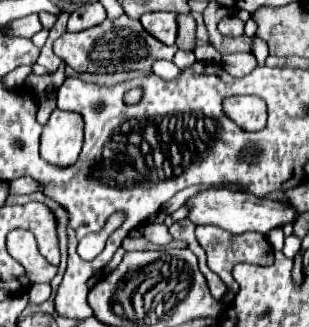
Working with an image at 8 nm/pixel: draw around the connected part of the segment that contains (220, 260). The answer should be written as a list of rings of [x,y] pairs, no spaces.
[[[198,225],[196,227],[196,239],[198,243],[206,249],[208,255],[208,267],[226,283],[226,287],[236,295],[236,283],[232,279],[232,267],[238,263],[252,263],[252,265],[270,265],[274,263],[274,249],[268,243],[266,235],[258,235],[258,233],[242,233],[242,235],[234,235],[228,233],[220,227],[212,227],[212,225]]]

